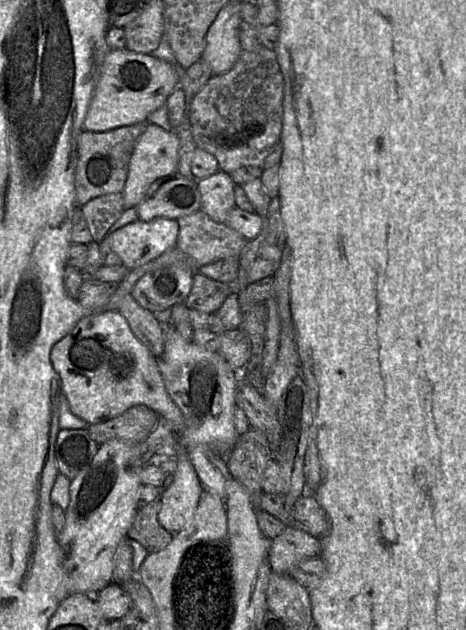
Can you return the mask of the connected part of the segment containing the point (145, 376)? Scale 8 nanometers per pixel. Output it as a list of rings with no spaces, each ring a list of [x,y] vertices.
[[[107,310],[83,316],[67,335],[54,344],[50,357],[60,376],[62,392],[67,397],[71,412],[88,424],[115,418],[136,405],[145,405],[161,417],[152,432],[139,443],[139,452],[131,460],[134,469],[149,465],[156,448],[169,435],[175,435],[178,439],[184,428],[184,417],[165,389],[157,358],[134,336],[119,311]]]

